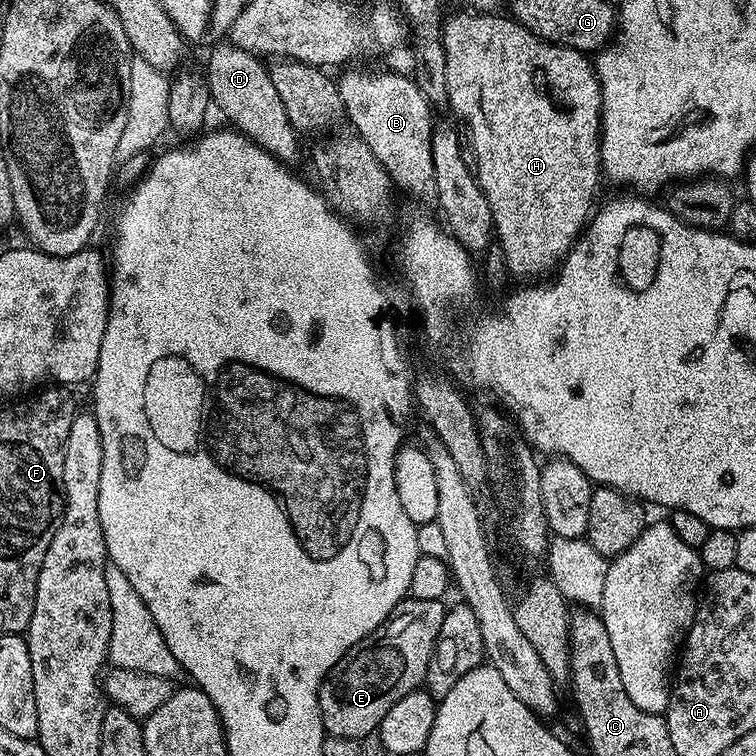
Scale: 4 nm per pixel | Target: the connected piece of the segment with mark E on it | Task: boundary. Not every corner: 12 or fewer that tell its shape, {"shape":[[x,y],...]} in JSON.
{"shape":[[443,599],[401,600],[320,687],[329,736],[363,740],[425,683]]}

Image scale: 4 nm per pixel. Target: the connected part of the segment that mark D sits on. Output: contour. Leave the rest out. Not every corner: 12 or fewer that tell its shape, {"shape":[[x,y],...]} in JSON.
{"shape":[[231,42],[206,79],[235,131],[292,162],[301,137],[265,61]]}

